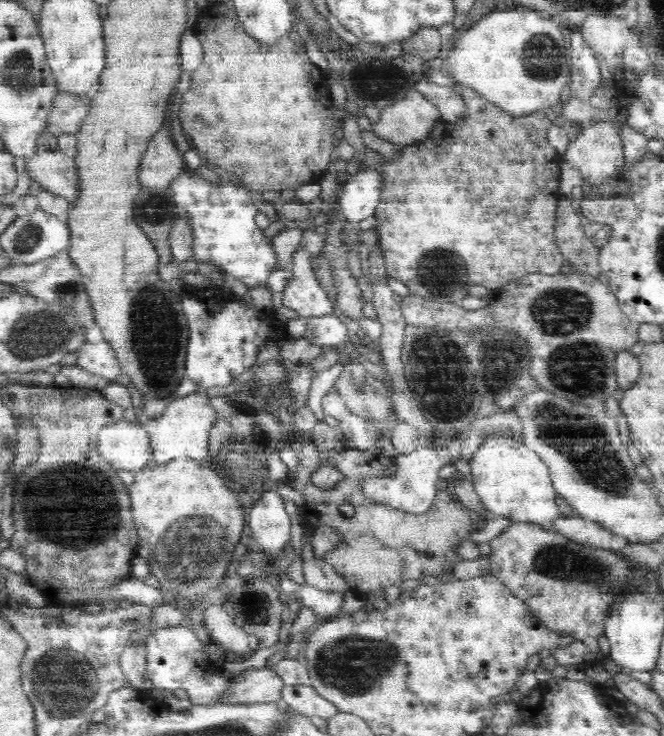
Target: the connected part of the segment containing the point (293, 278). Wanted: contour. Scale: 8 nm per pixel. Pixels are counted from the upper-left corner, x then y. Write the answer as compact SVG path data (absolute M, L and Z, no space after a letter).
M302 248L295 254L290 278L282 292L282 303L286 312L301 316L320 316L332 314L336 310L326 291L314 279L306 251Z

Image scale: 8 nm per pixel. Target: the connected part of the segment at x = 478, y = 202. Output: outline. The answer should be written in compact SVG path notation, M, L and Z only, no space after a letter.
M463 84L457 85L457 87L467 104L465 121L456 124L444 120L439 122L425 141L414 145L407 145L406 149L401 152L400 158L397 160L398 162L381 160L378 155L370 150L366 150L366 152L359 156L362 166L364 164L368 164L368 167L378 165L384 168L384 173L386 173L385 186L380 194L380 202L374 208L373 214L377 220L378 241L381 244L386 261L388 276L401 280L412 294L418 294L424 298L429 297L434 300L446 300L448 302L458 302L463 296L469 294L469 288L474 284L483 284L490 288L490 290L500 290L503 285L521 279L526 275L534 273L558 274L564 259L560 247L557 245L554 230L559 200L563 197L560 184L558 190L558 182L556 182L556 178L562 173L560 168L561 156L548 143L546 138L548 129L555 120L548 116L546 112L514 116L501 106L484 99L472 87L463 86Z

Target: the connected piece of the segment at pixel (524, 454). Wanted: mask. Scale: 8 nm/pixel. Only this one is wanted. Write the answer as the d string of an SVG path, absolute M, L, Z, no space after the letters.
M494 438L488 440L486 446L477 450L471 462L470 481L473 483L478 497L488 508L492 516L502 517L510 523L530 523L550 531L553 530L553 524L556 519L563 515L561 508L556 505L556 491L553 485L549 466L523 442L513 440L512 438Z

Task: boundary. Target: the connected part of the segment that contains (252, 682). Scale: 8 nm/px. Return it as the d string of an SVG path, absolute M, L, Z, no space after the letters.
M264 666L245 670L237 677L232 698L227 703L258 704L279 702L285 687L283 676L273 668Z

